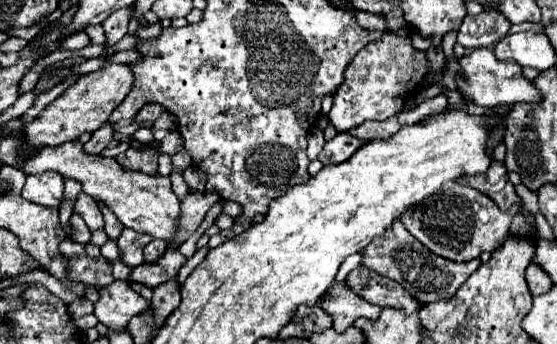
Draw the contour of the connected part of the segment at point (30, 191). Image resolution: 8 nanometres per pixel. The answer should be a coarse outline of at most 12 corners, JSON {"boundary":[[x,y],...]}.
{"boundary":[[54,171],[27,175],[22,196],[46,208],[64,198]]}

